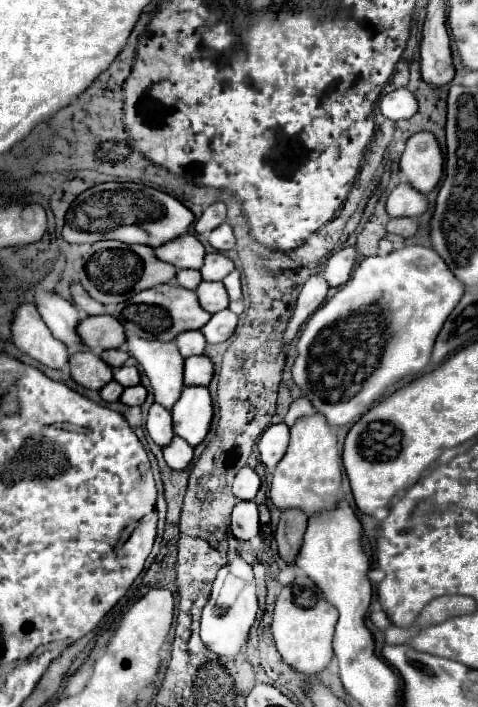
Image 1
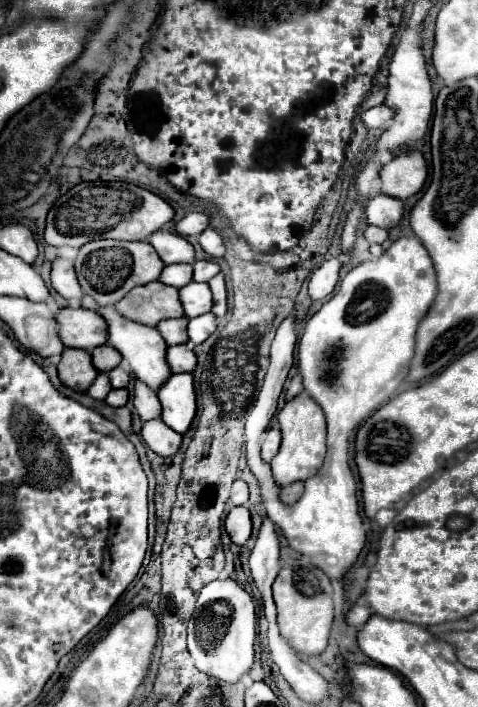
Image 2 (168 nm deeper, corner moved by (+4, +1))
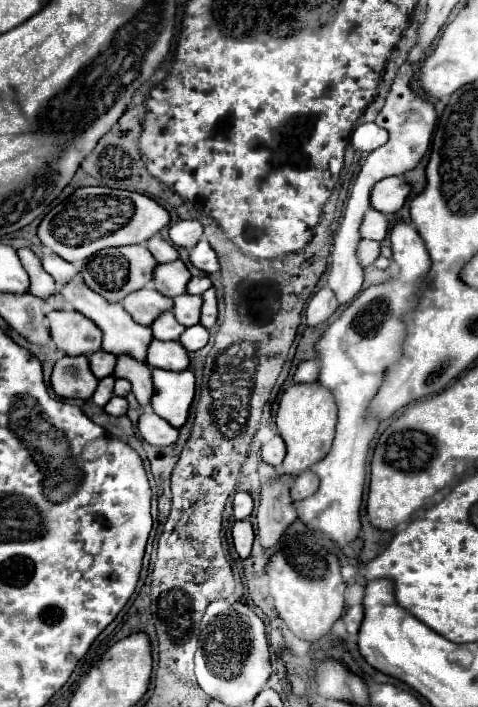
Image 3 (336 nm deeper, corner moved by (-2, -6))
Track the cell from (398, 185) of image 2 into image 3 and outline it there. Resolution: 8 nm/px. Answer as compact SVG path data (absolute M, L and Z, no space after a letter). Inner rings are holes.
M391 176L375 184L375 190L371 190L371 208L383 214L395 214L401 210L407 196L409 184L399 176Z

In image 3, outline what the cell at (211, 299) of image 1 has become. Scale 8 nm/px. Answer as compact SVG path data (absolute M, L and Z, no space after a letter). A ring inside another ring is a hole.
M181 294L173 300L173 314L179 324L183 326L193 326L199 324L199 314L201 314L201 296L189 296Z

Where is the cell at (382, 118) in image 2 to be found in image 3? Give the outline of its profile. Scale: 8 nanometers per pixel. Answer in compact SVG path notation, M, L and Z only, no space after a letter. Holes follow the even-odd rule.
M373 122L357 126L353 136L351 136L351 146L363 156L377 150L385 142L387 142L387 132L383 128L379 128L377 124L373 124Z

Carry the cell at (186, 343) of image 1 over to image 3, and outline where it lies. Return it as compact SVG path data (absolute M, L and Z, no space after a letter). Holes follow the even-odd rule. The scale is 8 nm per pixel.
M163 312L163 316L159 316L159 320L155 320L155 324L151 324L151 332L157 340L179 340L181 332L185 330L185 326L181 326L173 312Z

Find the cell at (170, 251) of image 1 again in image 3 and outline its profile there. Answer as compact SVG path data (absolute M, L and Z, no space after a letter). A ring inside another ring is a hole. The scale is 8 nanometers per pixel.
M153 236L151 240L147 240L147 248L149 248L149 252L155 256L155 260L157 260L159 264L173 262L173 260L179 258L177 250L175 250L167 240L163 240L161 236Z

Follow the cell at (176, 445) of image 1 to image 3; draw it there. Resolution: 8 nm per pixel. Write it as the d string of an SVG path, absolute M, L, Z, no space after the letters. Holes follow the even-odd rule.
M143 412L137 428L141 436L153 446L171 446L179 436L177 428L171 428L171 424L167 424L167 420L161 416L155 416L155 412Z

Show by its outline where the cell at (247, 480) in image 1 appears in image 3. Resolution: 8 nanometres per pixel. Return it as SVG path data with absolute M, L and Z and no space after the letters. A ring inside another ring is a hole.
M235 492L233 514L237 520L247 520L253 512L253 498L247 492Z

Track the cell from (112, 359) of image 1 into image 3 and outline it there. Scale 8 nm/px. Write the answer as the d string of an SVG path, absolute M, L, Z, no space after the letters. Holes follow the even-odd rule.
M97 350L97 352L93 352L93 354L89 356L91 372L93 372L99 380L113 374L115 362L117 362L117 356L111 356L109 352L103 352L103 350Z

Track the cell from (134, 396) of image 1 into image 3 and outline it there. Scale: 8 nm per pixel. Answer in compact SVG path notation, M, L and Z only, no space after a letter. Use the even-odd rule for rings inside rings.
M113 396L107 404L105 404L105 412L111 416L123 416L127 412L127 400Z

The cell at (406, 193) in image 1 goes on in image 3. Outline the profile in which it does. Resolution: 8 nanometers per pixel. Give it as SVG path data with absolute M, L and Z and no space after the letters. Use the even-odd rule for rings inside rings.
M369 210L367 216L363 216L363 224L361 224L359 232L361 232L361 238L367 238L367 240L375 240L375 242L385 240L385 236L389 232L387 216L377 210Z

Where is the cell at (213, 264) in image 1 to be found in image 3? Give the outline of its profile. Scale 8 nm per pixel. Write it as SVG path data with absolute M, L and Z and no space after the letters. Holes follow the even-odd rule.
M197 276L197 278L191 278L189 284L187 284L187 294L197 294L201 296L207 288L211 288L211 280L207 276Z

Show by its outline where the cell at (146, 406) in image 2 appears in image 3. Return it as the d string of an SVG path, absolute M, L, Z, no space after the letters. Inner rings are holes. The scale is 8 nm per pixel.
M119 356L115 364L113 376L125 378L133 386L133 394L137 396L139 404L147 406L151 402L153 394L153 382L151 382L151 368L145 362L135 360L133 356Z

